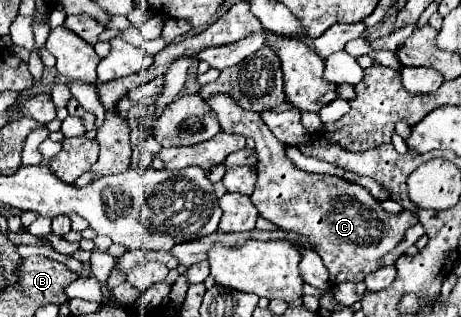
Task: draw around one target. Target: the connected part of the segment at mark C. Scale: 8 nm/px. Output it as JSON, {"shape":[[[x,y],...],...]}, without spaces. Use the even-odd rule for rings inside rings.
{"shape":[[[212,95],[206,103],[216,113],[224,131],[252,137],[258,147],[258,183],[250,197],[258,209],[258,215],[284,231],[304,235],[304,239],[316,247],[316,253],[330,273],[332,285],[362,281],[368,273],[380,269],[380,259],[404,241],[406,229],[418,223],[418,215],[414,211],[404,209],[400,213],[388,213],[380,209],[370,191],[360,185],[352,185],[332,175],[308,173],[292,165],[284,153],[284,145],[272,135],[260,115],[254,111],[244,111],[230,95]]]}

